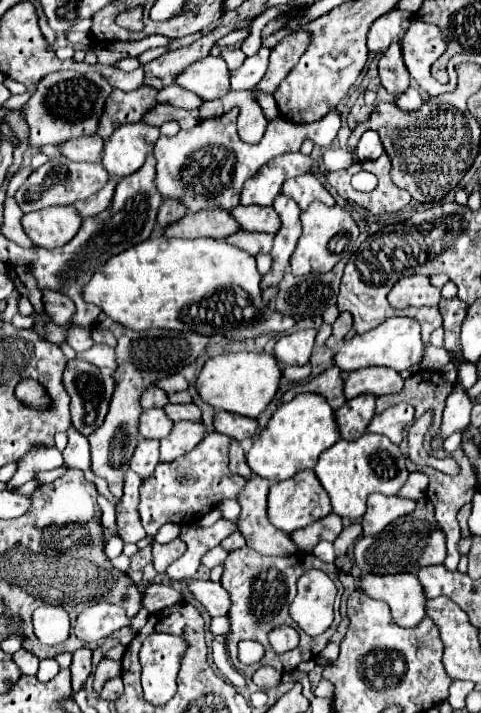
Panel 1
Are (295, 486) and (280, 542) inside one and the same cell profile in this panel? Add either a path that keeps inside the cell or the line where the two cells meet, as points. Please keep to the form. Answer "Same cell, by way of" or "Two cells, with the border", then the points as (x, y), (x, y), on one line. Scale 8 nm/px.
Two cells, with the border (272, 483), (269, 486), (267, 498), (267, 514), (270, 523), (276, 529), (289, 534)

